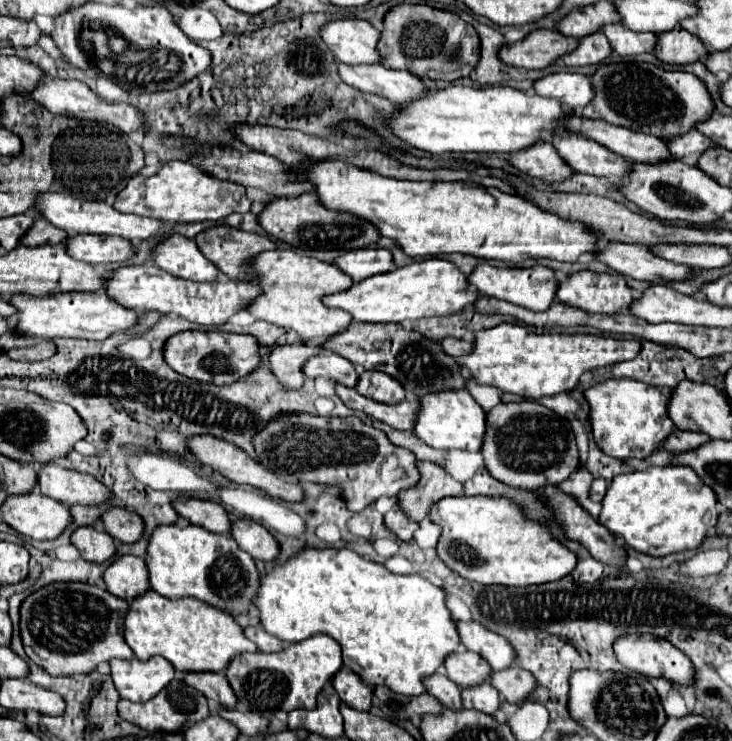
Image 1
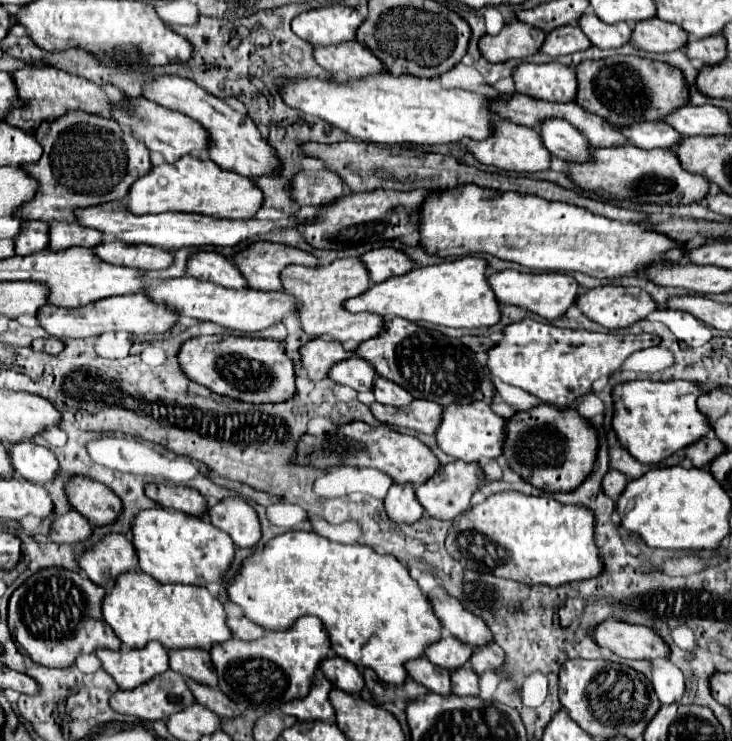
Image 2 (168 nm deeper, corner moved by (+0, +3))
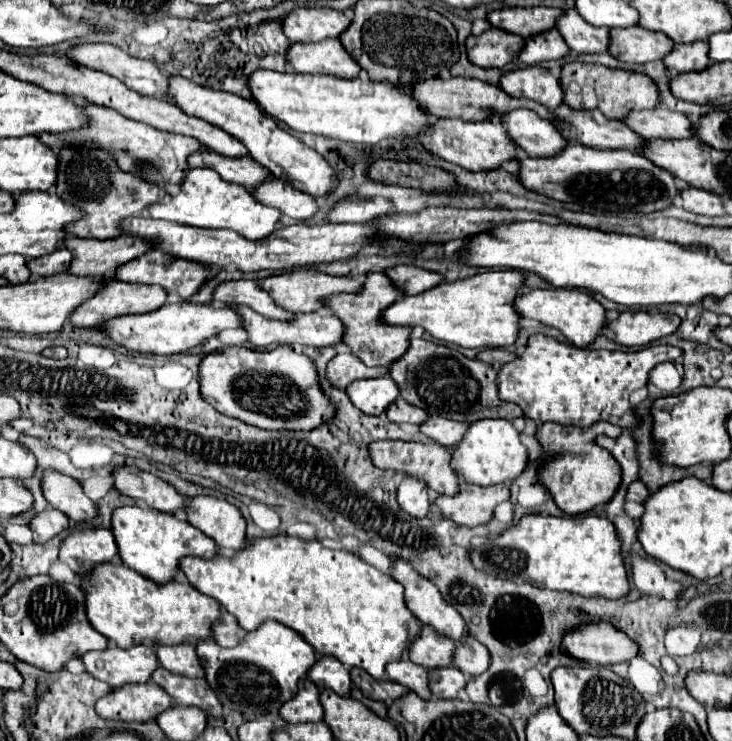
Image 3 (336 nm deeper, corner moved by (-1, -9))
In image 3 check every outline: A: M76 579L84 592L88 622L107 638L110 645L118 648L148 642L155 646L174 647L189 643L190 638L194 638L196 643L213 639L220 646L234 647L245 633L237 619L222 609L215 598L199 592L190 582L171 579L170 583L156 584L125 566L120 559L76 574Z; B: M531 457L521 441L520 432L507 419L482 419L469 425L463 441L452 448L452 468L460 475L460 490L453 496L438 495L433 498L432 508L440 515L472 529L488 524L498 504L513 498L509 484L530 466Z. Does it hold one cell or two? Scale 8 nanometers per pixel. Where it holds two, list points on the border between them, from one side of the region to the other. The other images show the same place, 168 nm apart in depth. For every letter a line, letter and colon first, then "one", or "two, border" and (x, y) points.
A: two, border (222, 609), (210, 626), (210, 636), (212, 638)
B: two, border (461, 479), (484, 486), (503, 482), (508, 484)

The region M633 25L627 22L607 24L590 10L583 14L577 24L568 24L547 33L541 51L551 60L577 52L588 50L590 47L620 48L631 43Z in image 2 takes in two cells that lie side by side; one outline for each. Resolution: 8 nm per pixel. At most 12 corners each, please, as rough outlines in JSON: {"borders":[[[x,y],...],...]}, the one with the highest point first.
{"borders":[[[590,10],[579,28],[598,48],[631,43],[633,25],[607,24]],[[578,24],[547,33],[541,51],[551,60],[593,44]]]}

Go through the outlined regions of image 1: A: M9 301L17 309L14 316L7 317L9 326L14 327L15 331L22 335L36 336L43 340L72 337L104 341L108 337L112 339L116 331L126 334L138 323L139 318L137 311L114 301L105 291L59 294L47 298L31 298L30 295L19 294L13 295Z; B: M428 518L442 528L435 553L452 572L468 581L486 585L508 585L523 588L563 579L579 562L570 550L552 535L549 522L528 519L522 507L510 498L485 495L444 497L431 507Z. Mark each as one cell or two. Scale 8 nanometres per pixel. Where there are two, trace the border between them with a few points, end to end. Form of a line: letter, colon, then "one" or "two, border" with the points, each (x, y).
A: one
B: one

